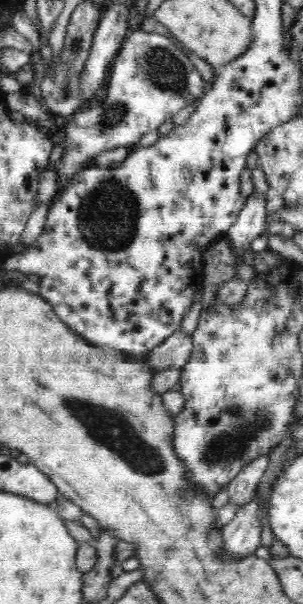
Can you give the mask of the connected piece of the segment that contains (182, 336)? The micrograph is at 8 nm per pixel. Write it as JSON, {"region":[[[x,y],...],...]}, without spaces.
{"region":[[[178,331],[165,339],[161,345],[151,349],[144,363],[155,373],[171,367],[182,369],[190,361],[192,351],[191,335]]]}

